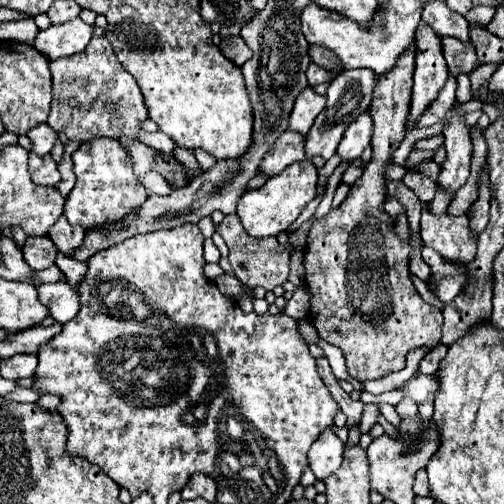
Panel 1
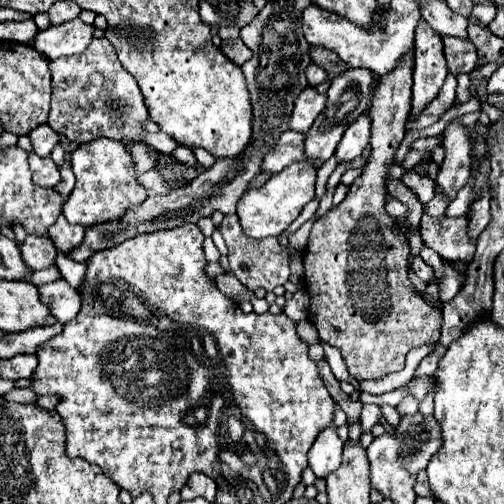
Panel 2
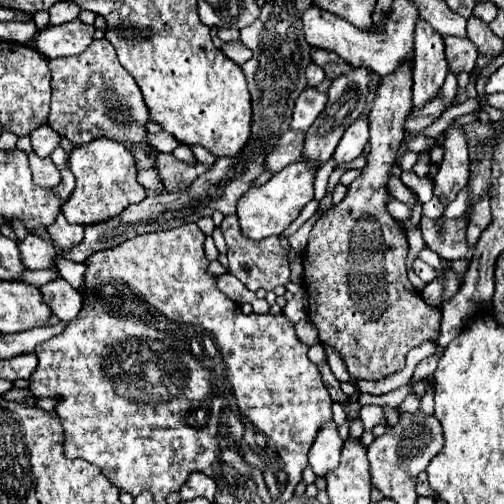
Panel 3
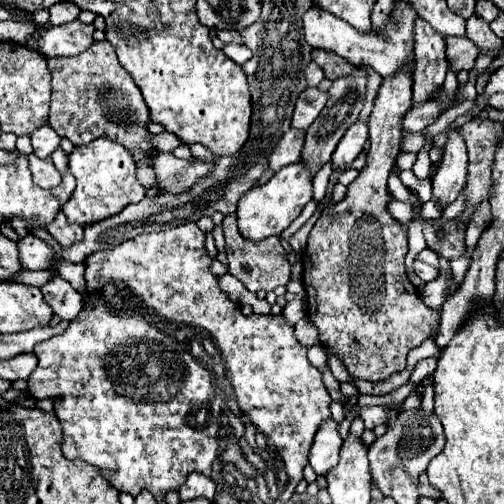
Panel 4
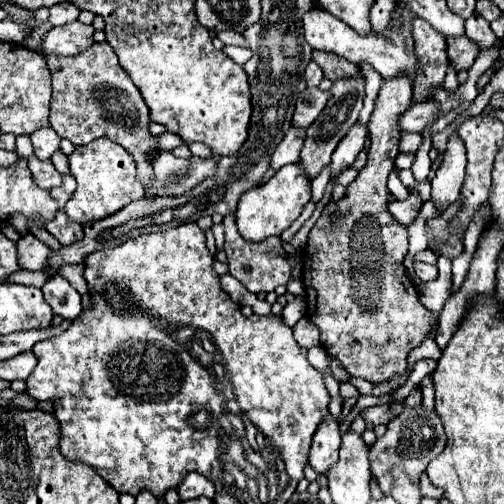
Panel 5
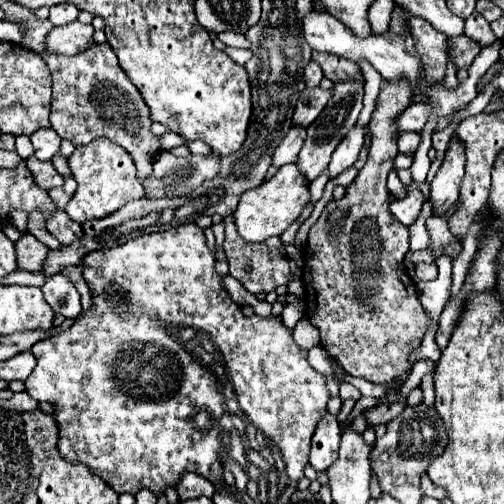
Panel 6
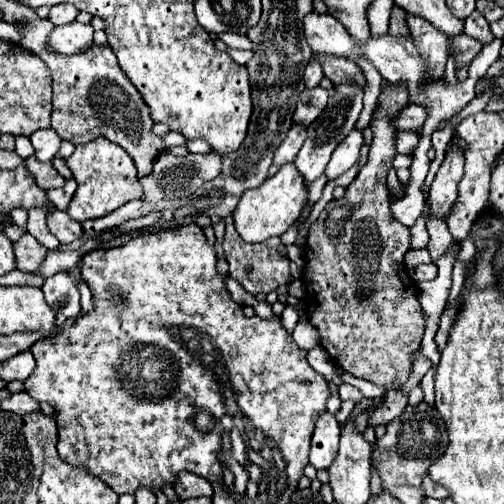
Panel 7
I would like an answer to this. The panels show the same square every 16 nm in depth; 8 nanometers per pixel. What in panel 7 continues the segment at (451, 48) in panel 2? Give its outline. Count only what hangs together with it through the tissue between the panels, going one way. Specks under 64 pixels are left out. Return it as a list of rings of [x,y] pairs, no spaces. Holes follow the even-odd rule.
[[[466,34],[452,38],[452,56],[458,66],[470,66],[470,62],[476,58],[483,46],[480,42],[472,40]]]

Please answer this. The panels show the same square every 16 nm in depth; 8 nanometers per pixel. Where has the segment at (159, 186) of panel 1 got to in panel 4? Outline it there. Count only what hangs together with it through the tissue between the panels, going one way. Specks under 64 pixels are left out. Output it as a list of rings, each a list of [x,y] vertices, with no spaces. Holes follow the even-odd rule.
[[[146,166],[138,168],[138,182],[140,182],[144,188],[152,190],[152,184],[156,182],[156,172],[154,172],[154,168],[146,168]]]

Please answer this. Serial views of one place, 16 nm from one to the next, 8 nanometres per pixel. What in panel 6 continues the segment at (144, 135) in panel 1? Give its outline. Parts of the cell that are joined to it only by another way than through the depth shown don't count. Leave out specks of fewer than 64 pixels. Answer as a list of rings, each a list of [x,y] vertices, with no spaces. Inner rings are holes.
[[[166,132],[164,136],[160,136],[160,144],[162,144],[164,150],[172,150],[172,148],[176,148],[180,144],[186,144],[186,142],[184,142],[182,136],[178,136],[174,132]]]

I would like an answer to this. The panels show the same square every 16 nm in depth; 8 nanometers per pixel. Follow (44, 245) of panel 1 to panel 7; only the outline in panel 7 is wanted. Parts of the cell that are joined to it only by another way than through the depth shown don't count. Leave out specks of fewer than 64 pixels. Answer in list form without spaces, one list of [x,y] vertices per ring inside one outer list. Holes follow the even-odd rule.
[[[24,232],[24,236],[18,242],[14,242],[14,248],[16,248],[16,266],[18,270],[24,272],[36,272],[48,254],[48,248],[42,246],[28,232]]]

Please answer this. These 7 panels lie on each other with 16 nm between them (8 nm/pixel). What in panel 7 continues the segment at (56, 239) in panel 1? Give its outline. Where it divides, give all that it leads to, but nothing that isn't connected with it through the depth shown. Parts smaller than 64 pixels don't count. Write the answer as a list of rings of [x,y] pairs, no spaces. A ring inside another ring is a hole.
[[[56,210],[52,216],[48,216],[48,230],[60,240],[60,244],[70,244],[82,236],[82,226],[62,210]]]

